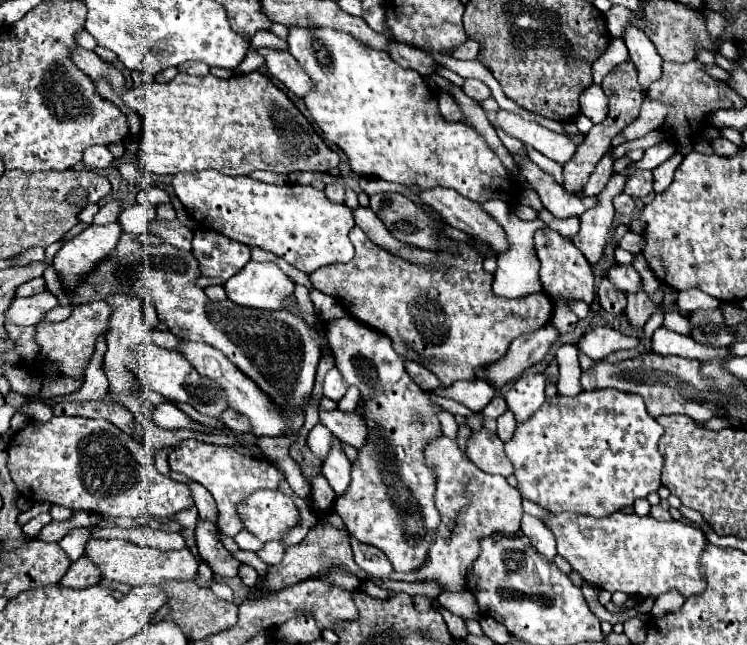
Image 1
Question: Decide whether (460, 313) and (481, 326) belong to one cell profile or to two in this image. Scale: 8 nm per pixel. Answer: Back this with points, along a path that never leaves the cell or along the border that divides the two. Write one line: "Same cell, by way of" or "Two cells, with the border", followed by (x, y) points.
Same cell, by way of (467, 325)

